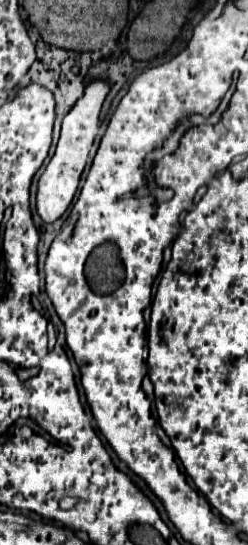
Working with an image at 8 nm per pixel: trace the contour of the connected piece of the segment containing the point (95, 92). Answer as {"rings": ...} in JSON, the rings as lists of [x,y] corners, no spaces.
{"rings":[[[92,82],[90,86],[86,86],[84,96],[74,104],[74,108],[66,114],[66,118],[62,122],[62,134],[60,134],[60,142],[56,146],[56,154],[52,156],[50,164],[46,166],[46,172],[40,176],[40,182],[38,182],[36,206],[38,206],[38,214],[44,222],[54,222],[66,212],[66,208],[70,206],[76,190],[81,185],[82,177],[92,165],[96,155],[96,152],[92,152],[92,150],[97,150],[98,146],[98,143],[94,142],[100,140],[98,116],[100,116],[100,108],[102,108],[102,102],[104,102],[108,90],[110,90],[110,86],[106,82]]]}

